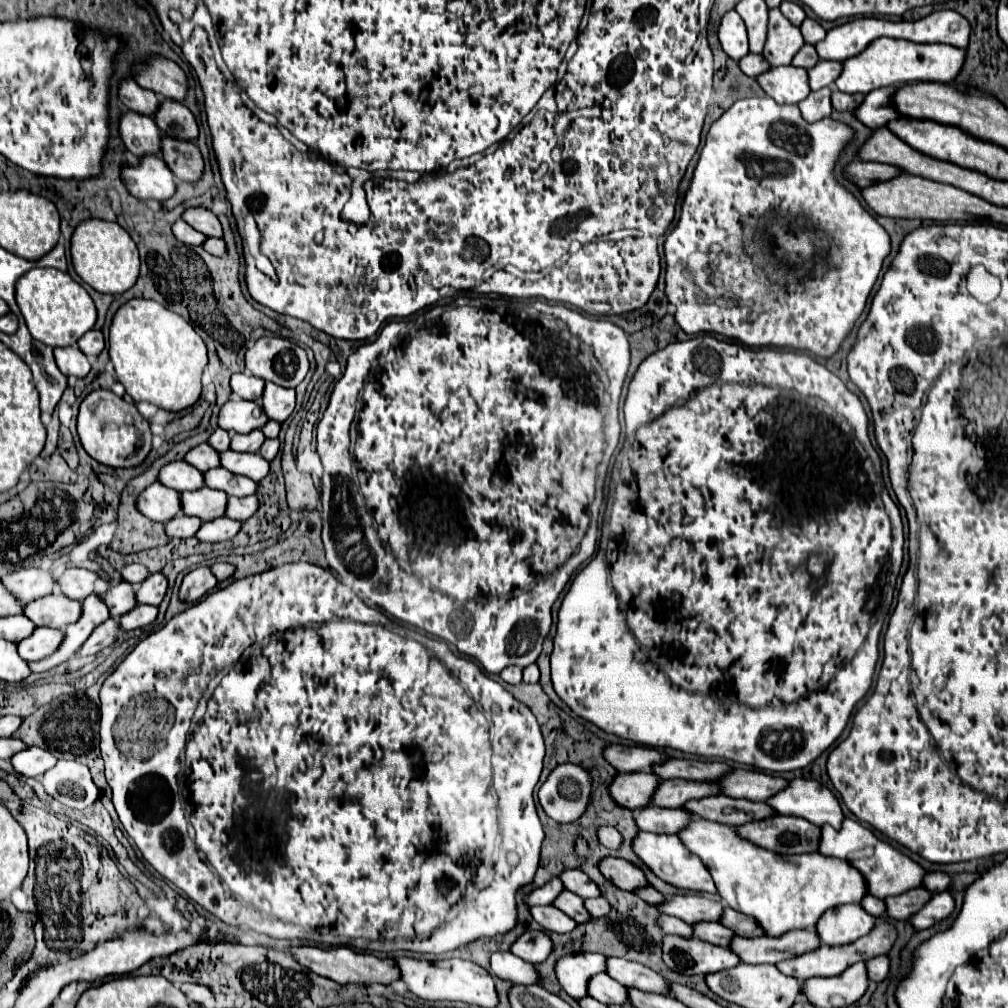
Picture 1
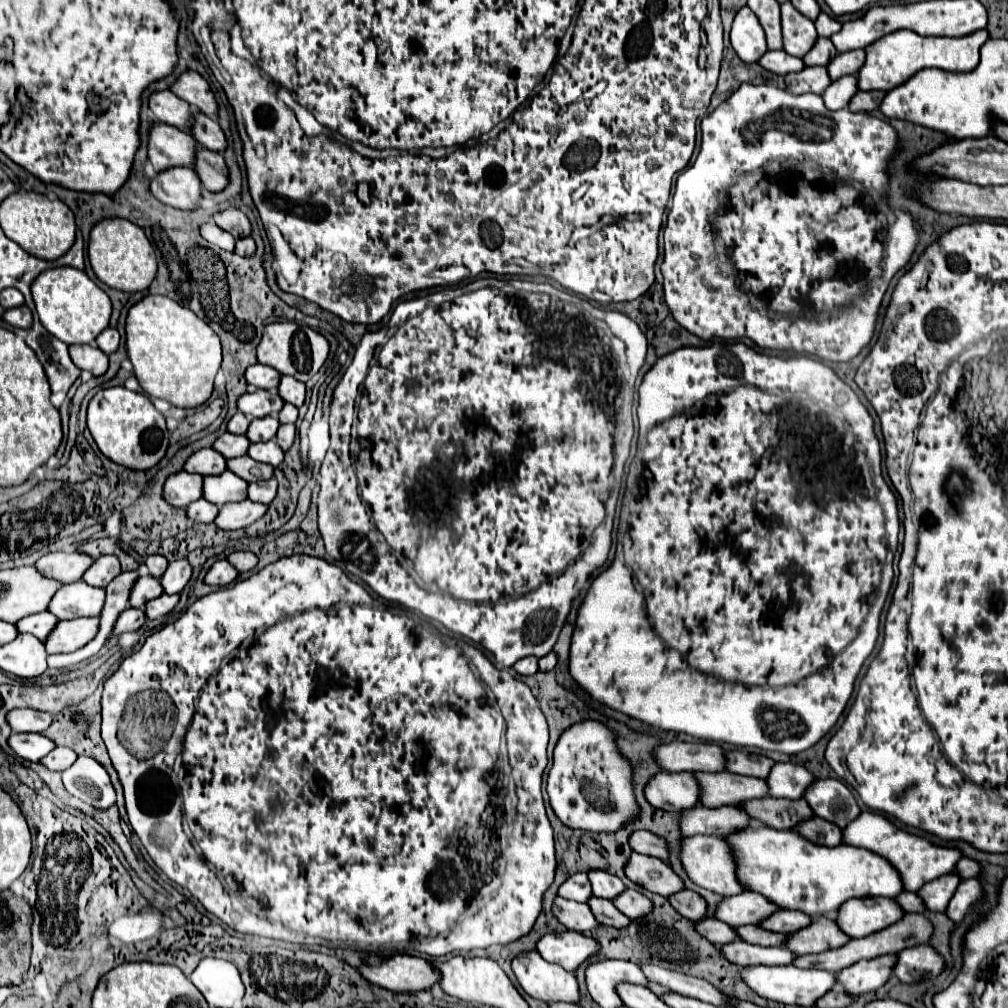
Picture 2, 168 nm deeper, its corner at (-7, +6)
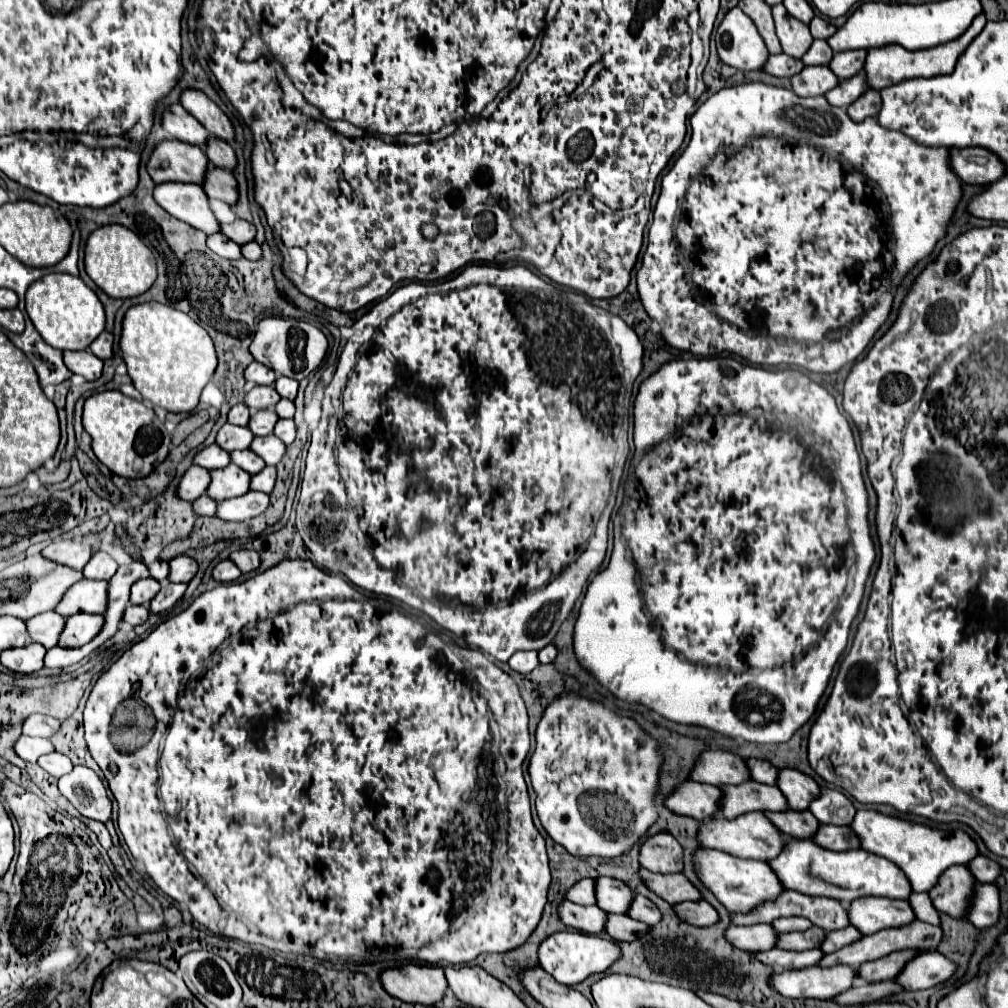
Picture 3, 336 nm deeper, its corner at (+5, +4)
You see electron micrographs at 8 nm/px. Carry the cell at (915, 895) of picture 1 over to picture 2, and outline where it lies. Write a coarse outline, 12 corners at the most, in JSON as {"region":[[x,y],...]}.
{"region":[[957,873],[943,875],[919,891],[929,911],[947,911],[961,883]]}

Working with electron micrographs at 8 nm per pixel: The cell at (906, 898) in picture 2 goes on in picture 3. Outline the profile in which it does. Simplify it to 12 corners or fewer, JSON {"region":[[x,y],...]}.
{"region":[[911,893],[909,905],[919,921],[939,925],[927,893]]}

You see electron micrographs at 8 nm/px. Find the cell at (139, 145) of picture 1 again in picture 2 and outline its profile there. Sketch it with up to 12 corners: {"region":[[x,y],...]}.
{"region":[[155,123],[149,161],[155,171],[193,167],[191,133]]}

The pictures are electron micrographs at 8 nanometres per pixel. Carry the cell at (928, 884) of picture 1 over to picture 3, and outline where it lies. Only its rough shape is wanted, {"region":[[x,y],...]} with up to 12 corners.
{"region":[[977,855],[965,867],[979,883],[993,883],[1001,873],[995,861]]}

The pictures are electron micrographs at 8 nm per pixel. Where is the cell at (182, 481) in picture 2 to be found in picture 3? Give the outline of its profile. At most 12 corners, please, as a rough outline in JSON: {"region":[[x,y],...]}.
{"region":[[189,467],[177,497],[195,501],[209,485],[209,471]]}

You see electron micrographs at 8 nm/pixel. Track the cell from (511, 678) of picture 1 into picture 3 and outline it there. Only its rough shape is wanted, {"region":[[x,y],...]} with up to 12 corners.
{"region":[[535,651],[515,653],[509,667],[517,673],[531,673],[537,665]]}

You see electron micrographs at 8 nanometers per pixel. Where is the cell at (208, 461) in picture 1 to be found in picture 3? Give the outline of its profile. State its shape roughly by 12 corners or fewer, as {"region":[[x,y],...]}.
{"region":[[225,423],[215,443],[221,449],[247,449],[253,435],[247,427]]}

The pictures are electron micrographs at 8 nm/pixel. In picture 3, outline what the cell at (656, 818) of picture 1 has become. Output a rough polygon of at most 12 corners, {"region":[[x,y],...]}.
{"region":[[763,813],[711,817],[699,845],[769,861],[783,835]]}

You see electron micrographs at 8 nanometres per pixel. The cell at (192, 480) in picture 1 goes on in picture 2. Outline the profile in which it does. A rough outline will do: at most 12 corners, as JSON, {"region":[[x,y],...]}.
{"region":[[199,449],[185,471],[219,475],[227,459],[215,449]]}

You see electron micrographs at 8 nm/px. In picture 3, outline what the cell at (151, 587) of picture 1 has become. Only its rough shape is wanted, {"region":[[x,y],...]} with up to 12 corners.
{"region":[[187,555],[169,561],[171,583],[189,583],[197,573]]}

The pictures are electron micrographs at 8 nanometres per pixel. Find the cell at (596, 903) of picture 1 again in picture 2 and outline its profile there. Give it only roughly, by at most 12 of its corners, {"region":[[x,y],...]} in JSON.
{"region":[[627,889],[613,899],[629,919],[653,911],[653,901],[639,891]]}

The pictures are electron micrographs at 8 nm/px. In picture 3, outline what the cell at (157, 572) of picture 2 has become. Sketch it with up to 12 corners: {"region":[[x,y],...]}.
{"region":[[167,561],[147,565],[153,579],[167,581]]}

